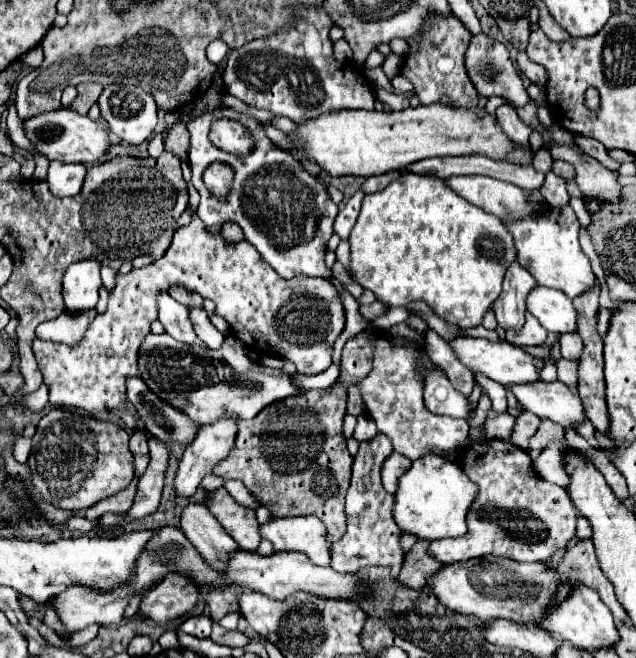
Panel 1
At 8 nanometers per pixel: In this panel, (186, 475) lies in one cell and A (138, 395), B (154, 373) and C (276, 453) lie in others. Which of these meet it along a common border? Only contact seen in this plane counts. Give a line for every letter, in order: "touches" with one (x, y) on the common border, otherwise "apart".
A: touches (194, 438)
B: touches (217, 419)
C: touches (231, 447)

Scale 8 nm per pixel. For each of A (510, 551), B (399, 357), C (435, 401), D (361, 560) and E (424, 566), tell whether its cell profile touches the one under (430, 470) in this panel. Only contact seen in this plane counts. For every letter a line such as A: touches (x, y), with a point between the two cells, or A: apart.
A: touches (468, 508)
B: touches (422, 456)
C: apart
D: touches (394, 518)
E: touches (425, 538)

